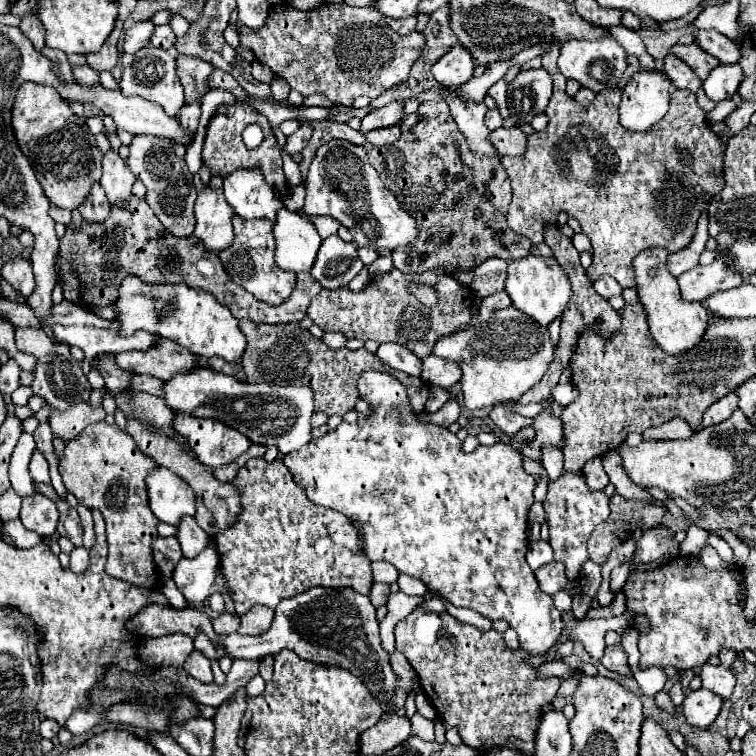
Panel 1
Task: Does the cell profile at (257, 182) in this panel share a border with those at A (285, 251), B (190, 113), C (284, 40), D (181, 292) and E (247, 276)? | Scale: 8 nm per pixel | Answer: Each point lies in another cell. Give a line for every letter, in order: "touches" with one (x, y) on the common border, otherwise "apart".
A: touches (276, 213)
B: apart
C: apart
D: apart
E: touches (253, 219)

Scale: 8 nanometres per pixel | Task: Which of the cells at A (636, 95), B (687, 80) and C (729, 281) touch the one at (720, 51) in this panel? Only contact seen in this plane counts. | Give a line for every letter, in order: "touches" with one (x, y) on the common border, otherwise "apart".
A: apart
B: apart
C: apart

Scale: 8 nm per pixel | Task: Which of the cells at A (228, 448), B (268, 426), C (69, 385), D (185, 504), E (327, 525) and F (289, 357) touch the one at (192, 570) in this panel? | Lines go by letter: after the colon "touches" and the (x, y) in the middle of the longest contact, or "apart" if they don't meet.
A: apart
B: apart
C: apart
D: apart
E: touches (218, 559)
F: apart

